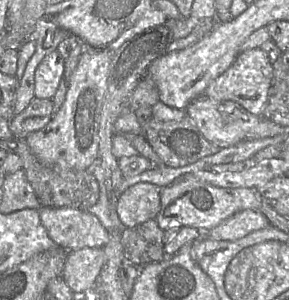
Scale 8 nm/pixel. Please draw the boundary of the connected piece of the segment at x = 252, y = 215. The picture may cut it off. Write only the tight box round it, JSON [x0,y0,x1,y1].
[202,210,270,241]

